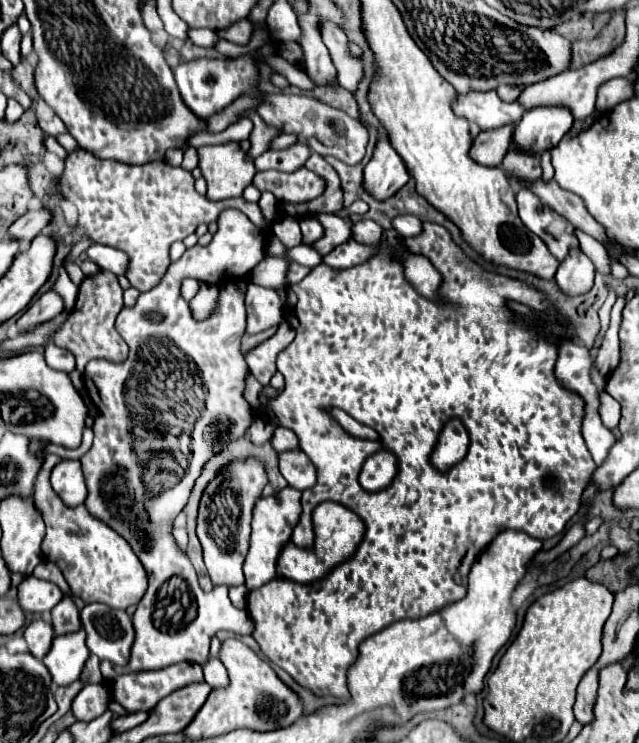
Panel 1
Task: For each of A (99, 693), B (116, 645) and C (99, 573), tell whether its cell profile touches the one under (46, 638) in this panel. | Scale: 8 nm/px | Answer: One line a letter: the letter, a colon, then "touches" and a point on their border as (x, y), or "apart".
A: apart
B: apart
C: apart

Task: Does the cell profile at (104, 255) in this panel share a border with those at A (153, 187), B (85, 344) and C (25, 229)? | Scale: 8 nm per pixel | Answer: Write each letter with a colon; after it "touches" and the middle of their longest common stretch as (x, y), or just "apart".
A: touches (117, 250)
B: touches (110, 271)
C: apart

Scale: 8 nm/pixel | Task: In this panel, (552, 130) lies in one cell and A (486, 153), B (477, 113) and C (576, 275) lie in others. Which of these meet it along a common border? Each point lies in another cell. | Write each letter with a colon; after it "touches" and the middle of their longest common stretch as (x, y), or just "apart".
A: touches (513, 133)
B: touches (521, 117)
C: apart

